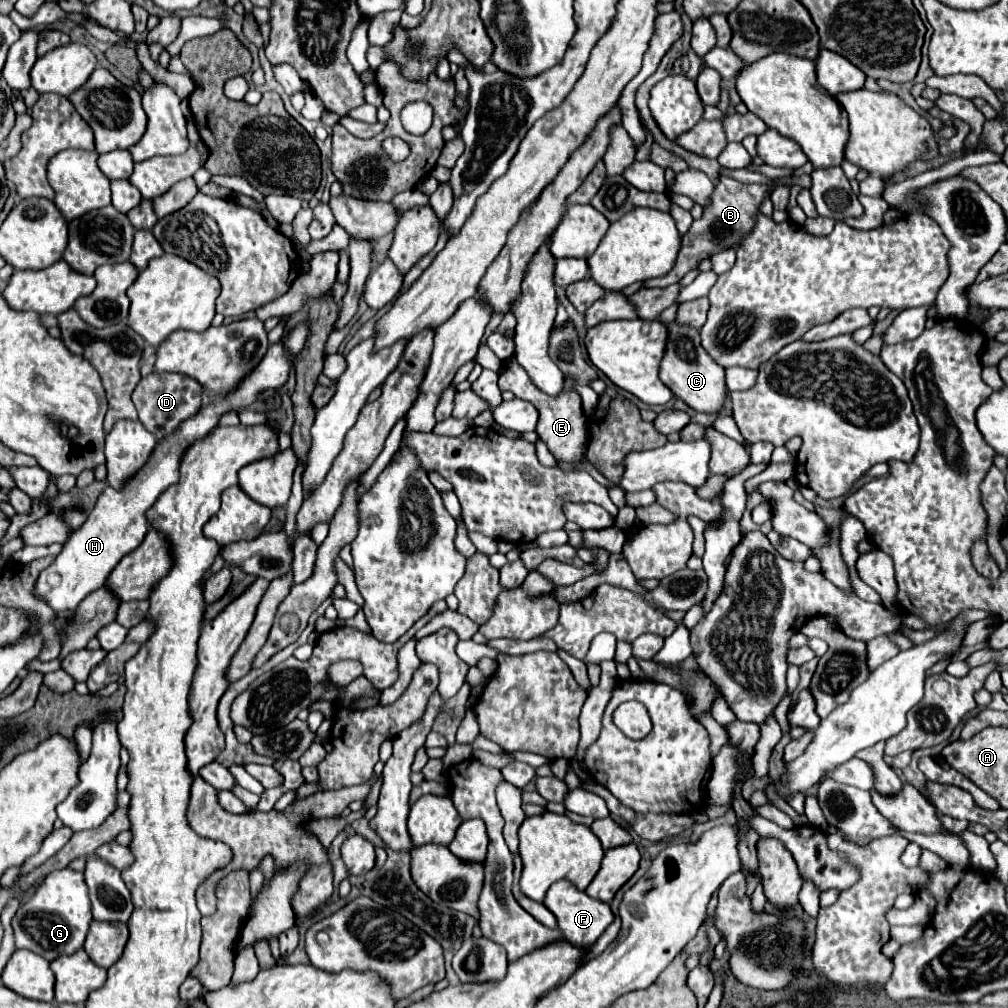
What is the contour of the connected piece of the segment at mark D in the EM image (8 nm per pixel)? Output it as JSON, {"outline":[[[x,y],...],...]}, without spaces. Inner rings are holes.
{"outline":[[[152,372],[150,376],[142,378],[132,394],[132,400],[138,410],[138,418],[144,424],[148,432],[152,432],[156,438],[164,438],[172,434],[180,422],[192,418],[200,406],[202,406],[202,386],[184,374],[172,374],[172,372]]]}

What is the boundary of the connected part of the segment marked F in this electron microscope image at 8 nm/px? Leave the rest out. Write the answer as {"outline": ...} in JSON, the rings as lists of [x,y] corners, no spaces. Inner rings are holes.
{"outline":[[[560,880],[560,882],[556,882],[556,884],[550,886],[550,890],[548,890],[546,898],[544,898],[544,906],[556,916],[558,928],[562,930],[564,938],[570,944],[580,946],[580,948],[586,948],[586,946],[594,944],[600,938],[600,934],[614,922],[614,914],[612,914],[612,910],[610,910],[608,904],[590,898],[586,892],[578,890],[568,880]]]}

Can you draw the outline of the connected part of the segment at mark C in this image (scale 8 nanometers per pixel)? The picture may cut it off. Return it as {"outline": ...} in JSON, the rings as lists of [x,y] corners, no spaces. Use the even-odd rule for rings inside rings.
{"outline":[[[670,322],[668,332],[670,338],[666,346],[666,356],[660,364],[660,380],[674,392],[676,398],[684,400],[692,410],[704,414],[718,414],[728,398],[724,368],[720,368],[702,348],[696,328]]]}

